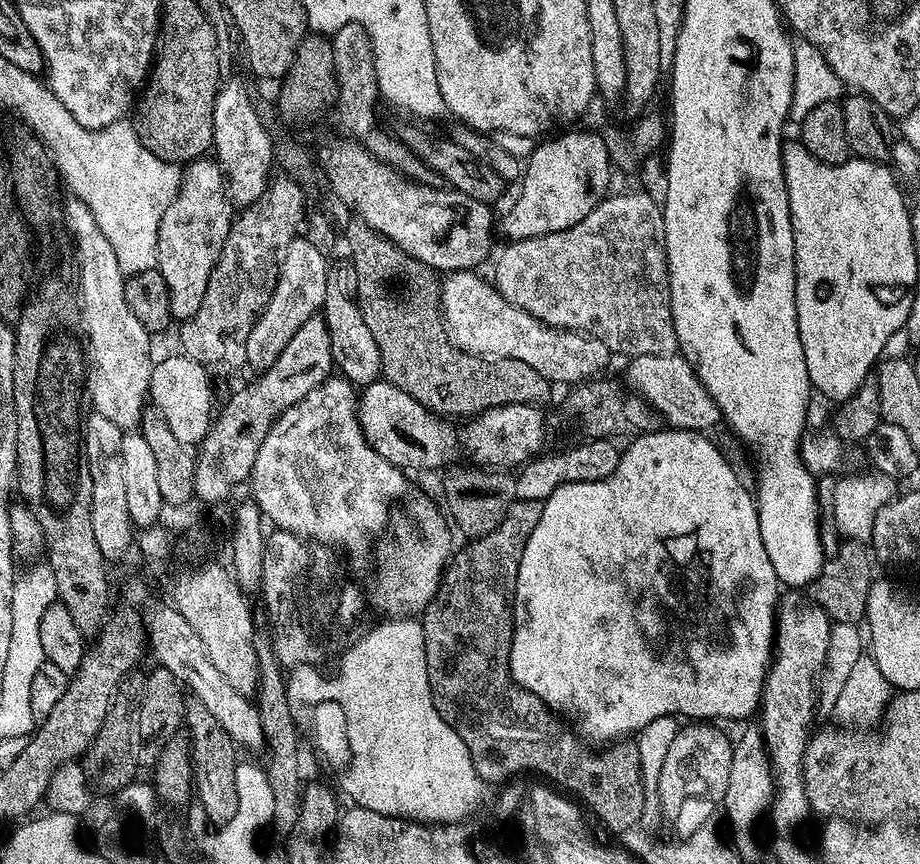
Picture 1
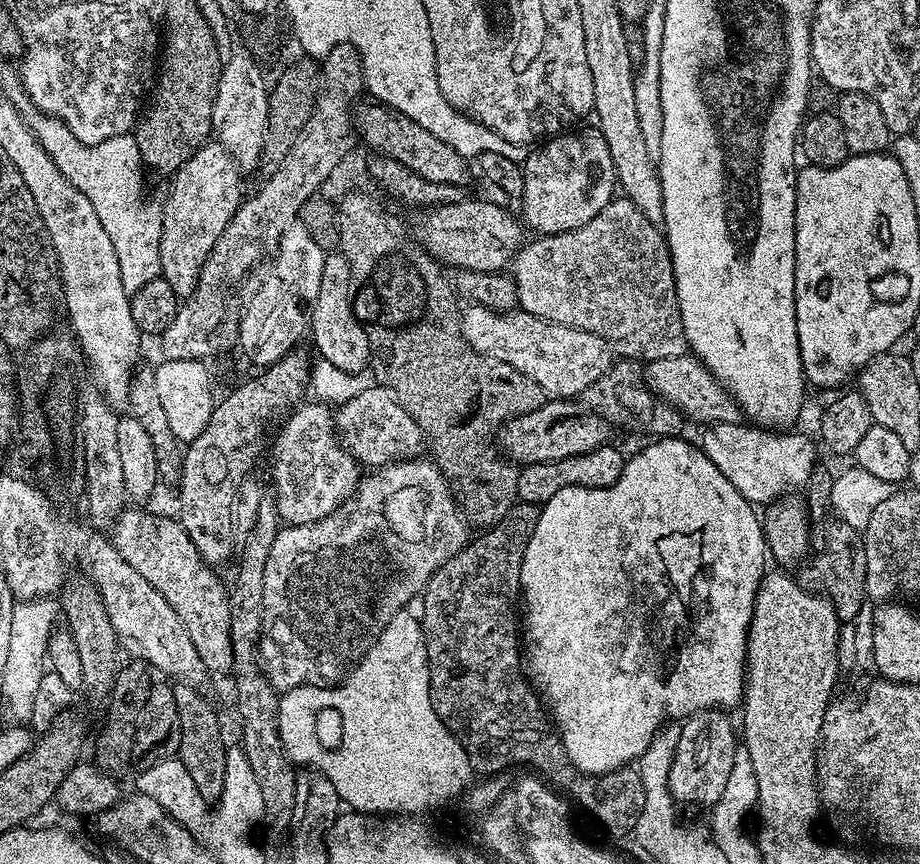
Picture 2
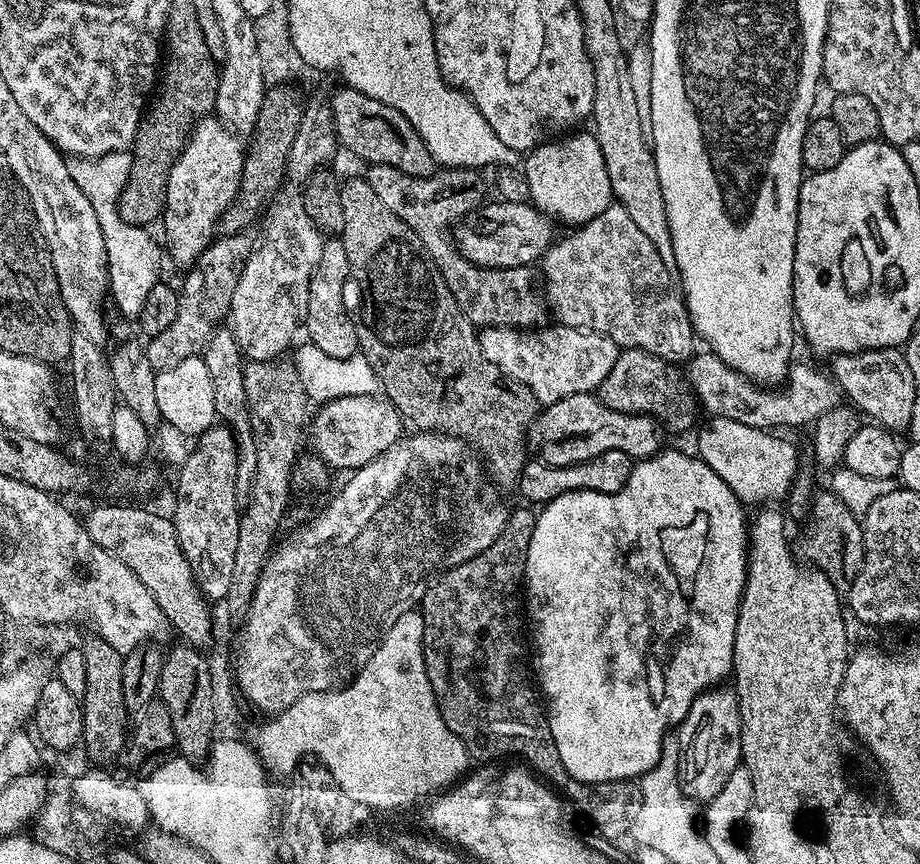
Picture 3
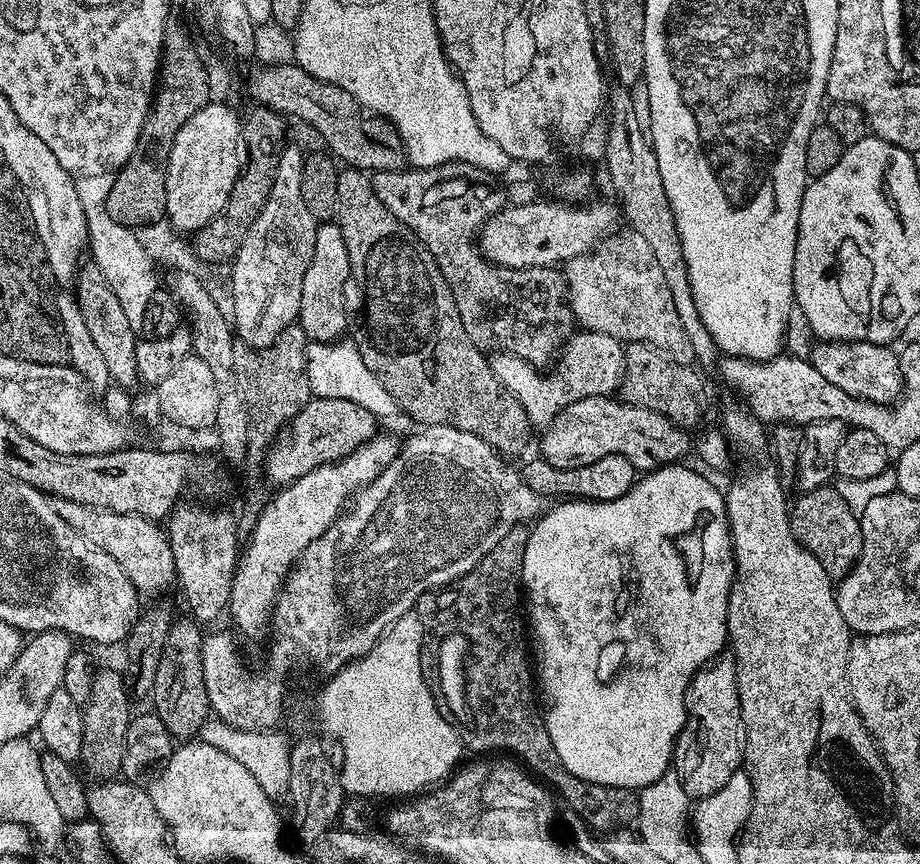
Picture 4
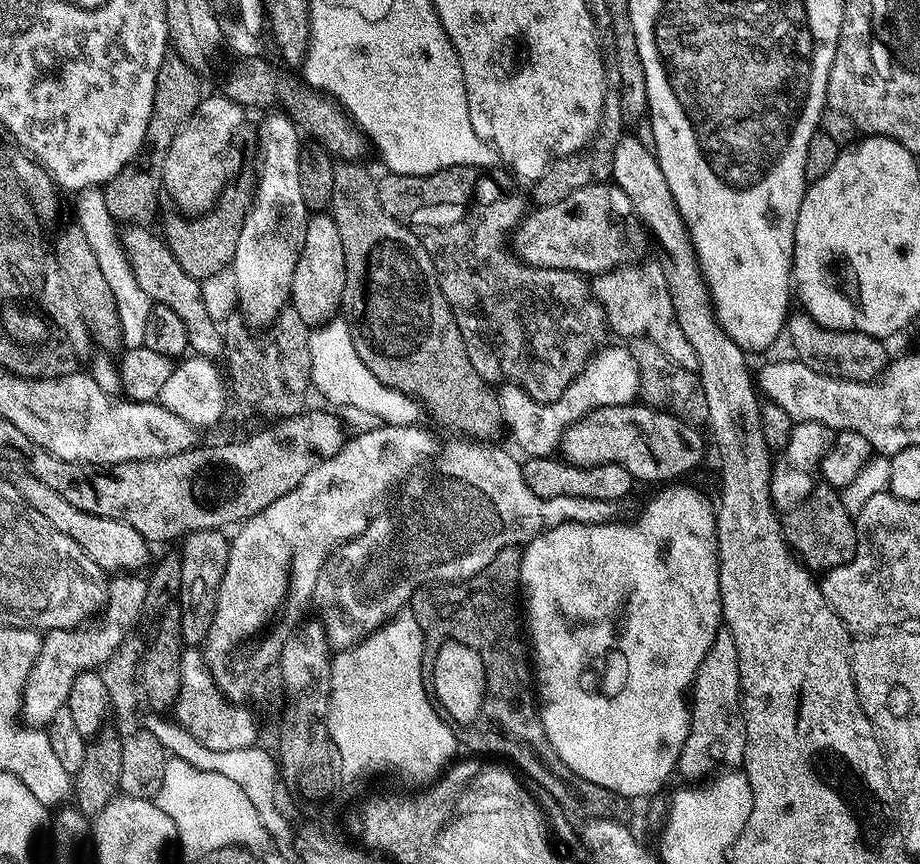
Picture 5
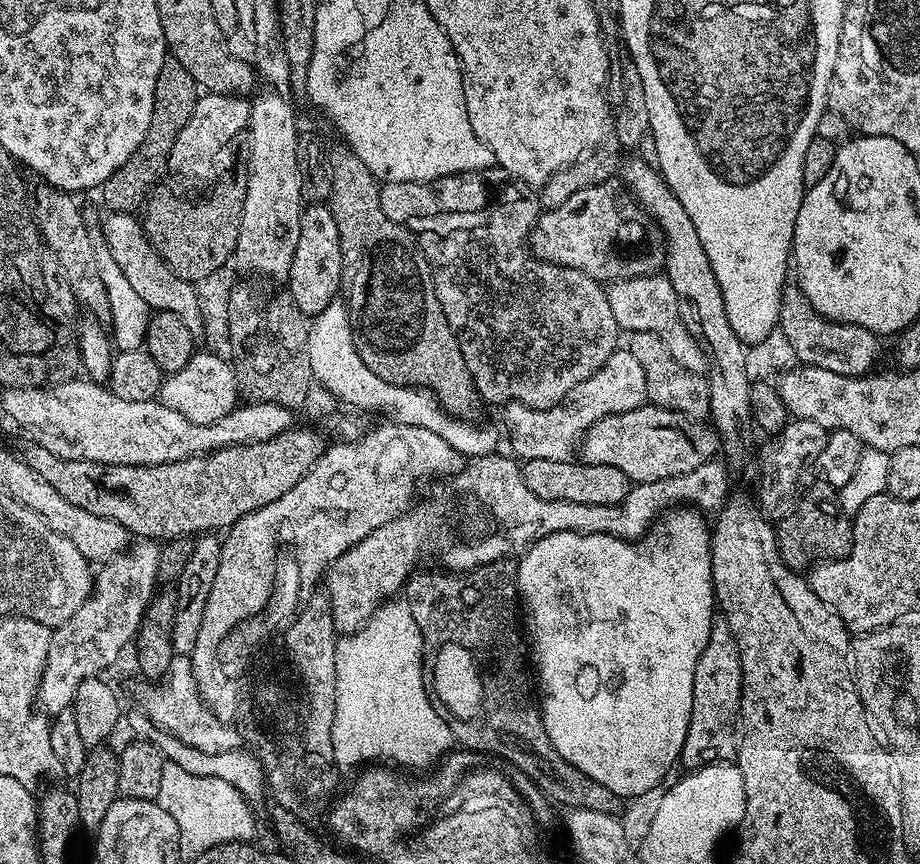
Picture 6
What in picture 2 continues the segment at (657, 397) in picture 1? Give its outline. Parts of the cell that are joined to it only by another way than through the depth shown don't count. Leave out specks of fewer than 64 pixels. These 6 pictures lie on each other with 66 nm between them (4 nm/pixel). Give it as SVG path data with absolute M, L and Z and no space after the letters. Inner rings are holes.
M691 354L678 358L658 358L649 360L646 364L646 379L649 388L668 404L672 404L689 421L697 420L700 426L714 423L738 423L742 420L742 413L736 405L736 397L726 391L710 374L710 370L703 362Z

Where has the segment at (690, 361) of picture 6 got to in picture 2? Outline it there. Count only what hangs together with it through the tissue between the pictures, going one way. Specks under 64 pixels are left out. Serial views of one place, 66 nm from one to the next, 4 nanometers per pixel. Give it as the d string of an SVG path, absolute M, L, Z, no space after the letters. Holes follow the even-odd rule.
M614 198L601 212L594 214L594 218L590 218L590 222L586 222L586 226L578 226L574 230L559 232L553 236L541 235L539 238L532 239L529 239L516 253L516 258L510 265L510 275L516 283L516 302L523 311L534 314L550 324L561 324L590 334L598 334L598 338L605 340L612 347L613 353L620 358L647 362L658 358L678 358L689 351L686 330L682 330L682 314L678 306L676 279L667 239L663 231L657 225L652 224L650 218L646 218L646 214L642 214L642 210L638 210L638 206L634 206L634 202L630 202L627 198Z

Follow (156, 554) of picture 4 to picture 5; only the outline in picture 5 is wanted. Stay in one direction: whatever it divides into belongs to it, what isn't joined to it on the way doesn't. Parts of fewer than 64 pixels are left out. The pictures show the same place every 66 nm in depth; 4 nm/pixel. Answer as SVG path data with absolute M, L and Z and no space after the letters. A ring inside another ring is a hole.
M27 474L21 477L21 480L18 480L18 487L26 500L40 514L50 518L50 522L54 522L54 526L62 530L62 534L74 538L74 542L82 546L82 550L99 568L105 570L117 568L115 571L120 574L136 574L141 571L139 568L148 560L150 545L142 534L138 534L138 530L134 530L134 526L126 522L118 522L114 518L86 514L78 510L78 506L70 506L70 502L66 502L66 498L62 498L62 494L55 492L51 486L46 486L46 482L38 482L38 478Z

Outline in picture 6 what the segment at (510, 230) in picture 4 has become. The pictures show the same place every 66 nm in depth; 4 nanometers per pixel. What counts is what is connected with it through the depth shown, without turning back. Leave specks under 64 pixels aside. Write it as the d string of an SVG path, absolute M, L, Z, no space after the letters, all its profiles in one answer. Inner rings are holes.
M611 179L593 188L579 190L557 209L541 211L530 233L530 252L535 259L582 270L582 274L590 274L590 278L601 282L624 280L633 276L647 277L655 269L652 267L655 264L657 267L658 264L654 257L644 256L652 244L652 236L647 227L649 225L644 213L640 211L627 188L623 183Z

